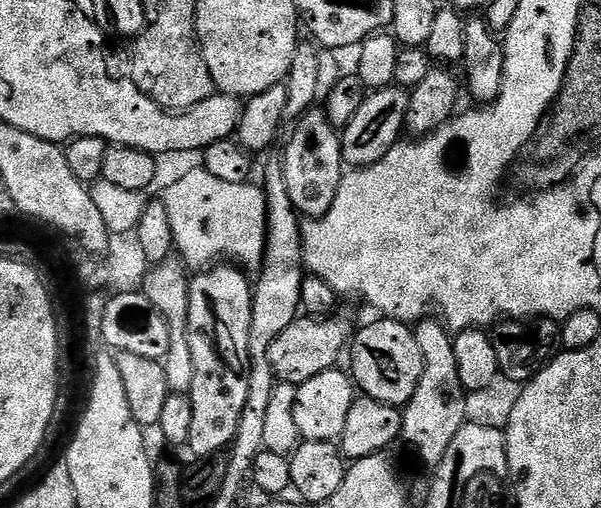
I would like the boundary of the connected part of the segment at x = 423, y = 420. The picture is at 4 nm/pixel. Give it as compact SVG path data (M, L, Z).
M422 320L413 327L416 344L420 344L420 356L424 356L424 372L413 398L403 409L401 437L412 444L425 463L432 464L430 448L438 448L436 464L441 462L444 451L466 421L466 396L457 367L454 339L451 331L441 321Z

